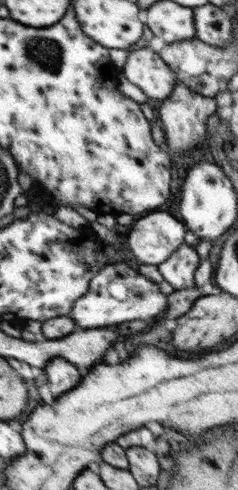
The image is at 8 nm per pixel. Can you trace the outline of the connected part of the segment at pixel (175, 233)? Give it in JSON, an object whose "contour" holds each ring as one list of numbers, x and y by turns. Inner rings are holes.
{"contour":[[166,211,138,216,127,233,128,247,136,264,164,263,184,242,185,225,176,215]]}

